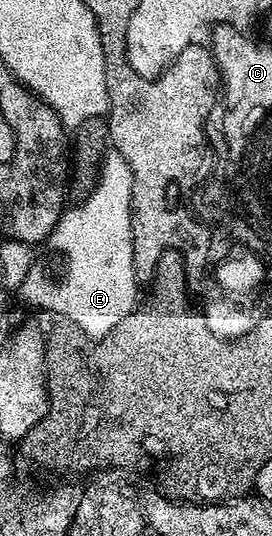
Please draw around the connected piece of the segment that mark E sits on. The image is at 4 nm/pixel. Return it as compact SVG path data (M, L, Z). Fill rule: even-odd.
M116 156L114 160L115 197L87 197L83 205L64 208L51 232L49 245L63 256L63 278L54 281L39 267L32 267L21 286L21 294L29 304L52 309L59 319L76 325L92 339L109 335L125 315L135 310L135 296L141 289L140 282L135 280L131 238L134 176L125 158Z

